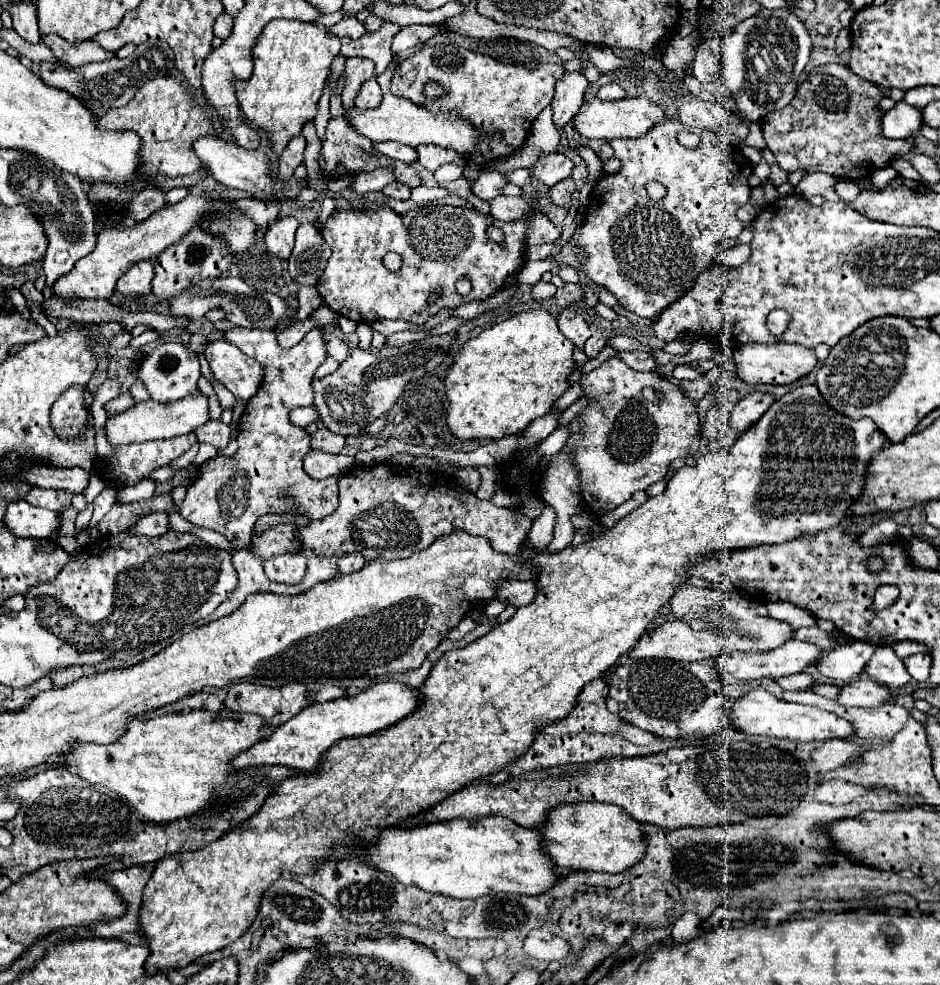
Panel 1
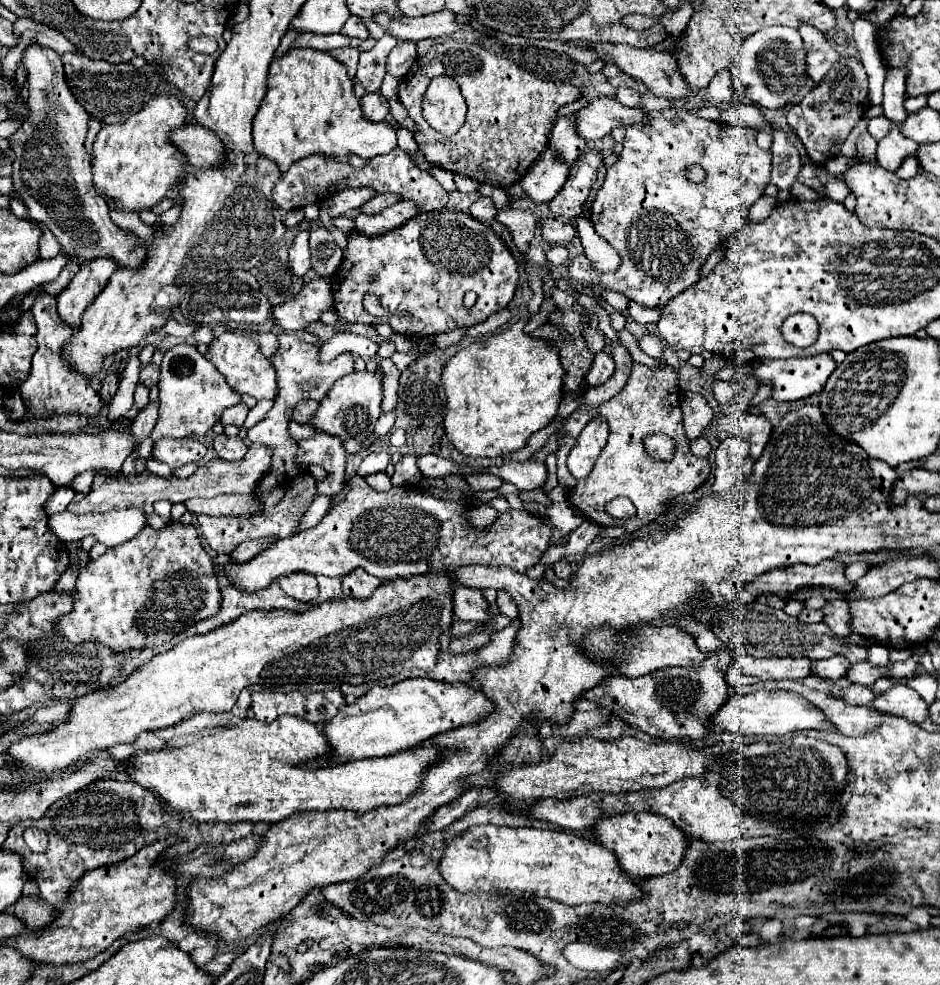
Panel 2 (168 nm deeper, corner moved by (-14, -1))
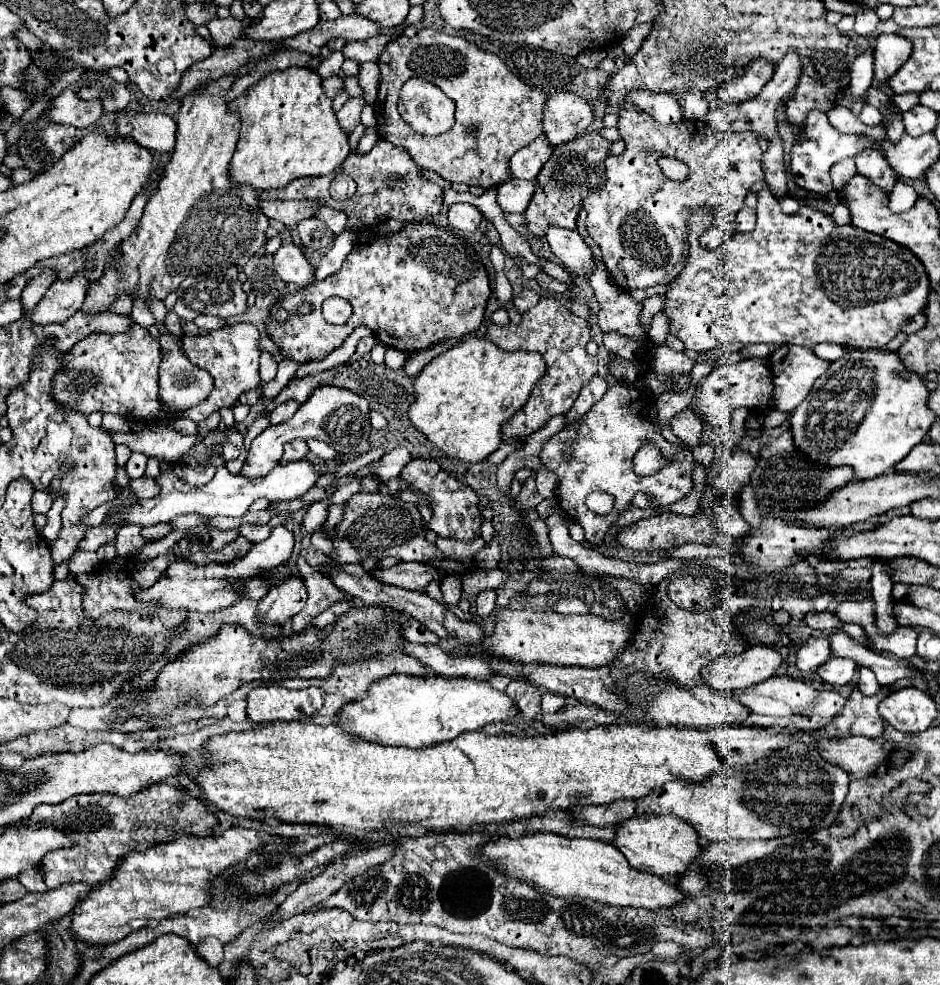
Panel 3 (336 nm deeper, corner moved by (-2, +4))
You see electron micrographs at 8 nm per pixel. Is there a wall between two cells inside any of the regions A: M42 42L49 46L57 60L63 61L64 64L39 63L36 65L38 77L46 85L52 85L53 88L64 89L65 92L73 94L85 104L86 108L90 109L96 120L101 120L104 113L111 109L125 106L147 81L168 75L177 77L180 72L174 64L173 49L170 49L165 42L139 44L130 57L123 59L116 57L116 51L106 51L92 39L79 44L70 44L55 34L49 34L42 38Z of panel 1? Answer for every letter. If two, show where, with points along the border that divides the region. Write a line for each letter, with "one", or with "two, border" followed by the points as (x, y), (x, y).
A: two, border (115, 57), (112, 56), (100, 62), (88, 62), (78, 66), (64, 64)

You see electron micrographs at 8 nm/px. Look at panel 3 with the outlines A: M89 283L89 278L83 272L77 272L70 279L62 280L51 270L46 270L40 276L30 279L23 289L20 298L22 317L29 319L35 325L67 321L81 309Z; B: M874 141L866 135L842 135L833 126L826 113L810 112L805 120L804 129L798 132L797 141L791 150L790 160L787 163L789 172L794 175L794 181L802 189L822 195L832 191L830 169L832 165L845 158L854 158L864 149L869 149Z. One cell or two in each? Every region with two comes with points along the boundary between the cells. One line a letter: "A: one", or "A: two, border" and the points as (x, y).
A: two, border (57, 277), (46, 289), (42, 299), (31, 310), (23, 313)
B: one

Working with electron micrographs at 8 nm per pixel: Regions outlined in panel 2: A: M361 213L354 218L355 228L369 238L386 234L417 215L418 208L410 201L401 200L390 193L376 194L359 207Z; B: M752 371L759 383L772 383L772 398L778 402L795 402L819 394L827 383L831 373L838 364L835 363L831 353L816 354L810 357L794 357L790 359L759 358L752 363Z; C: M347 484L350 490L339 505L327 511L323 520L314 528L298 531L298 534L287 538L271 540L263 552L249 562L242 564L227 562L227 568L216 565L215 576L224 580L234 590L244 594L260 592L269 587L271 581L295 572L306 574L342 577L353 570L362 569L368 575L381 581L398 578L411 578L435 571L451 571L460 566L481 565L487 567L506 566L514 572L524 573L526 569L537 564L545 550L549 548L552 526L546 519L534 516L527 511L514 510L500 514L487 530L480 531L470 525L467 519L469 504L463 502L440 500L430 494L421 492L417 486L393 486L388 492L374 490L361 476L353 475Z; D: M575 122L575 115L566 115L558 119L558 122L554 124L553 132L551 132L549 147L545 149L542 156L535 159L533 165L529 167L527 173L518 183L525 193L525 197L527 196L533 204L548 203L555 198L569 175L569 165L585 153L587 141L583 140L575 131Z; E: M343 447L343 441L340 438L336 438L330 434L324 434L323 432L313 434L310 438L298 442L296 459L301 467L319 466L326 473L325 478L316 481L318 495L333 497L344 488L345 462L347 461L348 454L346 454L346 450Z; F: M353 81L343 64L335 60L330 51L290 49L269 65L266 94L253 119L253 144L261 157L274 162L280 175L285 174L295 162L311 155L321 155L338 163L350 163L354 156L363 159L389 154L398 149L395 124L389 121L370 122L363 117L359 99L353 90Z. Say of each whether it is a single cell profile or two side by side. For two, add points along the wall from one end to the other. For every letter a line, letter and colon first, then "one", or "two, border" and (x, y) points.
A: two, border (400, 200), (388, 205), (376, 214), (366, 215), (361, 213)
B: one
C: one
D: two, border (549, 145), (551, 150), (568, 165)
E: one
F: one

